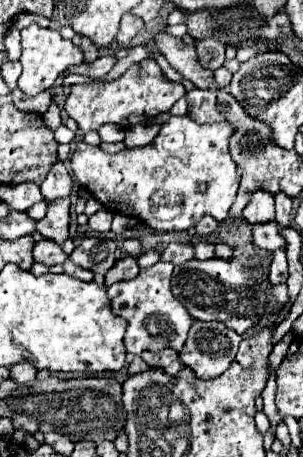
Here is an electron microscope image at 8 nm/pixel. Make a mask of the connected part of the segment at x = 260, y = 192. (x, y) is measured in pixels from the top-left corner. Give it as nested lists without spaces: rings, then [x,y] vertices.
[[[256,189],[242,211],[242,217],[248,223],[260,223],[260,221],[272,221],[274,219],[274,195],[270,195],[264,189]]]

